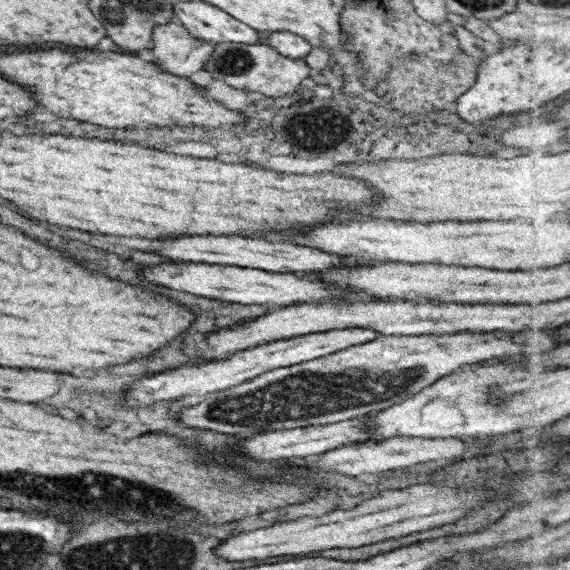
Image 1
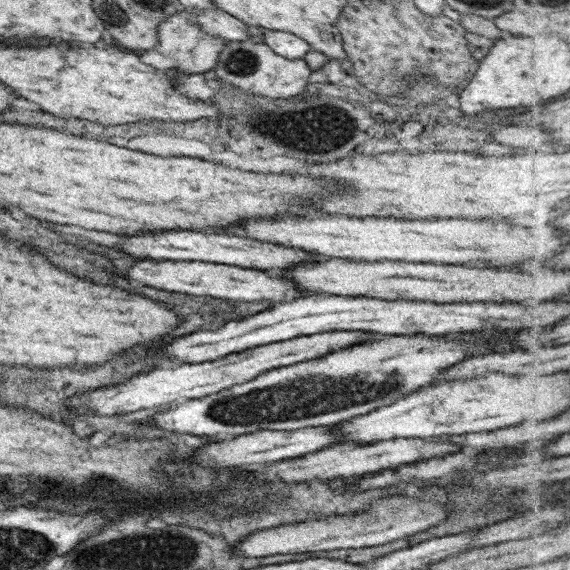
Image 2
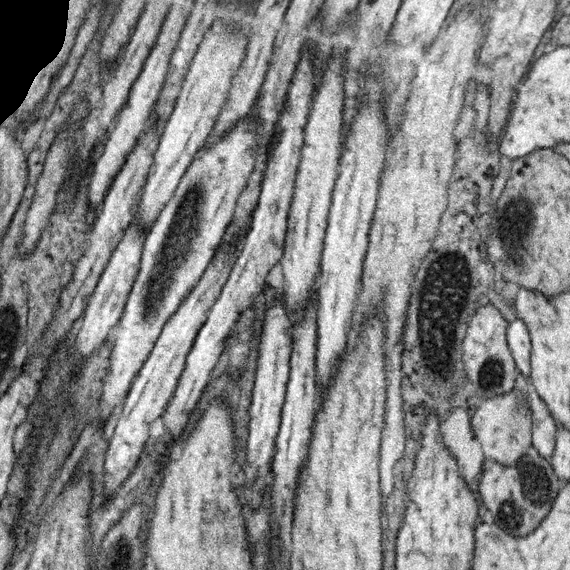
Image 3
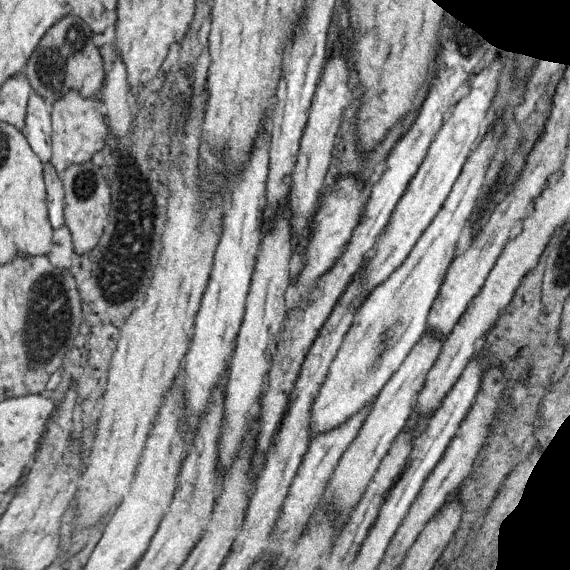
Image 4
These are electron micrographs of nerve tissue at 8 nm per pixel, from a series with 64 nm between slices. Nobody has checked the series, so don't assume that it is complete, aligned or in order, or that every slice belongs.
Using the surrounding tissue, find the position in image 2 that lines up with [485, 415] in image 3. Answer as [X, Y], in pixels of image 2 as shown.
[206, 59]

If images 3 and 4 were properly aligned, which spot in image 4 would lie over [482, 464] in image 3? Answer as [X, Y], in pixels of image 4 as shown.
[103, 89]

